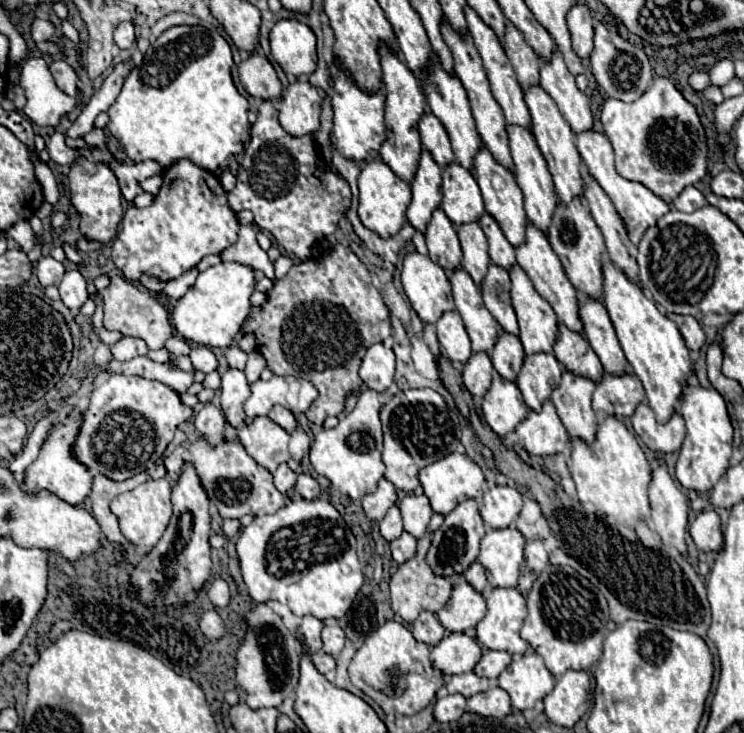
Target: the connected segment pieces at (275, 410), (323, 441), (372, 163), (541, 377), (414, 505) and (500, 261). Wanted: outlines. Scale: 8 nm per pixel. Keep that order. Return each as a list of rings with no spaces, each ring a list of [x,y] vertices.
[[[277,404],[277,406],[273,406],[273,408],[271,408],[271,412],[269,412],[267,416],[269,416],[273,422],[277,422],[281,428],[285,428],[289,434],[297,428],[297,420],[293,418],[293,414],[291,414],[287,408],[279,406],[279,404]]]
[[[363,390],[359,394],[359,402],[355,410],[343,418],[335,428],[325,428],[315,434],[315,442],[311,446],[311,466],[317,474],[329,478],[333,488],[341,494],[357,500],[377,488],[379,478],[385,472],[385,464],[381,460],[383,450],[383,432],[379,422],[381,400],[379,392]]]
[[[367,160],[359,174],[359,218],[361,222],[383,238],[397,234],[405,222],[405,210],[409,206],[411,188],[401,180],[383,160]]]
[[[537,352],[525,356],[515,384],[521,390],[523,400],[531,410],[539,410],[541,402],[549,398],[553,386],[561,382],[561,370],[563,368],[553,354]]]
[[[405,494],[399,502],[399,510],[403,516],[403,526],[405,530],[415,536],[421,538],[427,532],[429,526],[429,518],[433,514],[429,498],[423,496],[415,496],[415,494]]]
[[[485,212],[479,218],[479,224],[481,224],[481,228],[483,228],[485,236],[487,236],[489,256],[493,260],[493,264],[497,264],[501,268],[511,268],[515,264],[515,248],[509,244],[509,240],[501,232],[499,224],[495,222],[495,218]]]

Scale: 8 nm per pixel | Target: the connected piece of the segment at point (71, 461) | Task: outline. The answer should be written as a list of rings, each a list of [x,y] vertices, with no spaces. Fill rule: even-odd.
[[[73,408],[73,410],[67,414],[67,420],[57,422],[57,424],[51,428],[51,432],[49,432],[45,444],[41,446],[41,452],[39,452],[37,460],[23,472],[21,490],[23,490],[25,494],[37,494],[37,492],[41,492],[41,490],[47,490],[47,492],[55,494],[57,498],[65,500],[65,502],[71,504],[71,506],[81,506],[81,502],[91,494],[93,476],[91,476],[89,468],[75,458],[75,452],[73,452],[73,446],[75,446],[77,436],[79,436],[81,422],[83,422],[83,410]]]

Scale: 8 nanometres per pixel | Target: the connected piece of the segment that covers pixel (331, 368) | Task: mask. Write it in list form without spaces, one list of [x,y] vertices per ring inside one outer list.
[[[335,244],[325,256],[309,258],[301,264],[295,264],[283,278],[275,280],[273,288],[267,292],[267,302],[261,308],[251,308],[243,332],[253,332],[257,336],[257,350],[265,356],[267,368],[273,370],[273,374],[309,378],[317,386],[319,398],[309,408],[307,418],[319,426],[327,416],[339,416],[343,412],[345,398],[351,392],[361,390],[361,358],[371,344],[383,342],[391,336],[391,322],[381,292],[371,284],[369,270],[351,252],[349,246]]]

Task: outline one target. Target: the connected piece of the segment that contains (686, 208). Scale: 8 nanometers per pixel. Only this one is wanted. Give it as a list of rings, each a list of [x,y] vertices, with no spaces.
[[[687,186],[687,188],[679,194],[679,198],[673,202],[673,206],[675,206],[677,210],[681,210],[681,212],[695,212],[695,210],[703,208],[705,204],[707,204],[705,196],[703,196],[695,186]]]

